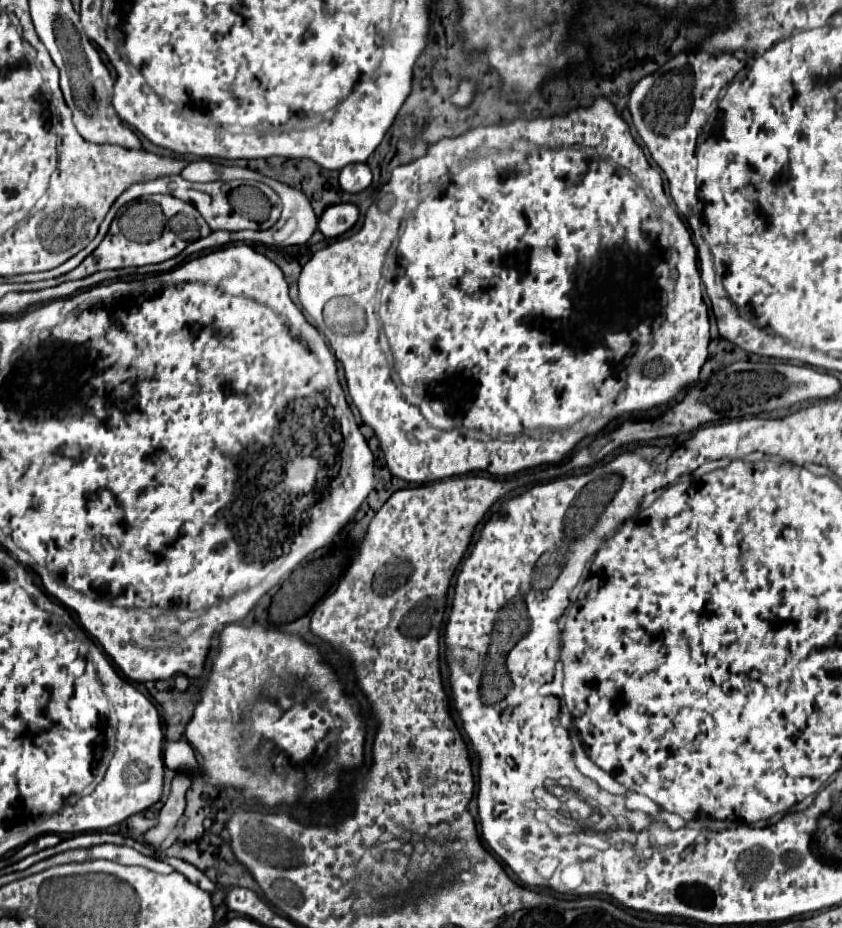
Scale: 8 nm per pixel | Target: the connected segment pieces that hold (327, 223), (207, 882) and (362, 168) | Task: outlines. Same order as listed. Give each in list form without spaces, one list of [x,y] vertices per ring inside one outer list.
[[[339,203],[339,205],[331,205],[321,221],[319,221],[319,231],[325,237],[339,237],[345,231],[349,231],[359,219],[359,207],[353,203]]]
[[[165,857],[165,861],[167,861],[169,865],[175,865],[175,869],[177,869],[179,873],[183,873],[191,883],[199,885],[201,889],[205,889],[205,891],[209,891],[209,893],[213,893],[213,891],[219,889],[219,885],[213,883],[213,881],[211,881],[203,871],[199,871],[195,865],[191,865],[191,863],[187,863],[187,861],[181,861],[181,859],[171,859],[171,857]]]
[[[347,165],[339,173],[341,189],[347,193],[359,193],[371,185],[371,169],[367,165]]]

